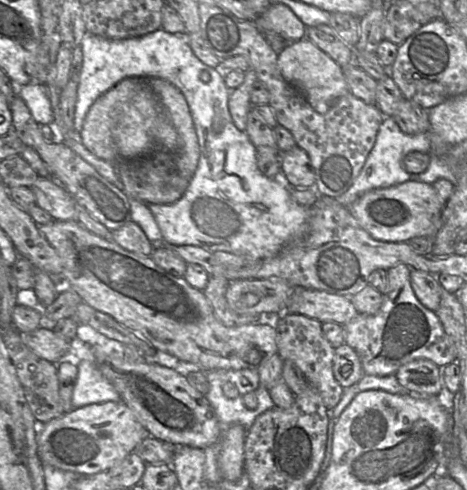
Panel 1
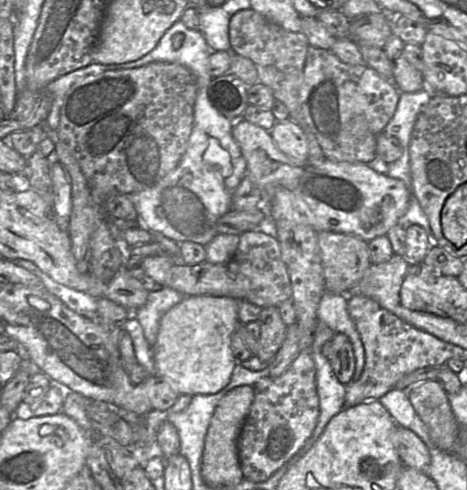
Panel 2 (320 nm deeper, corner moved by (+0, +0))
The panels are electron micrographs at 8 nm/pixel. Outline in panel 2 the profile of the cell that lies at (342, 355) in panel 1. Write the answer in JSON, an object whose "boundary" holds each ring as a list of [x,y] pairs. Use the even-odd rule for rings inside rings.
{"boundary":[[[335,333],[330,340],[333,351],[329,359],[331,367],[338,380],[345,386],[353,380],[355,371],[355,356],[349,338],[343,333]]]}

